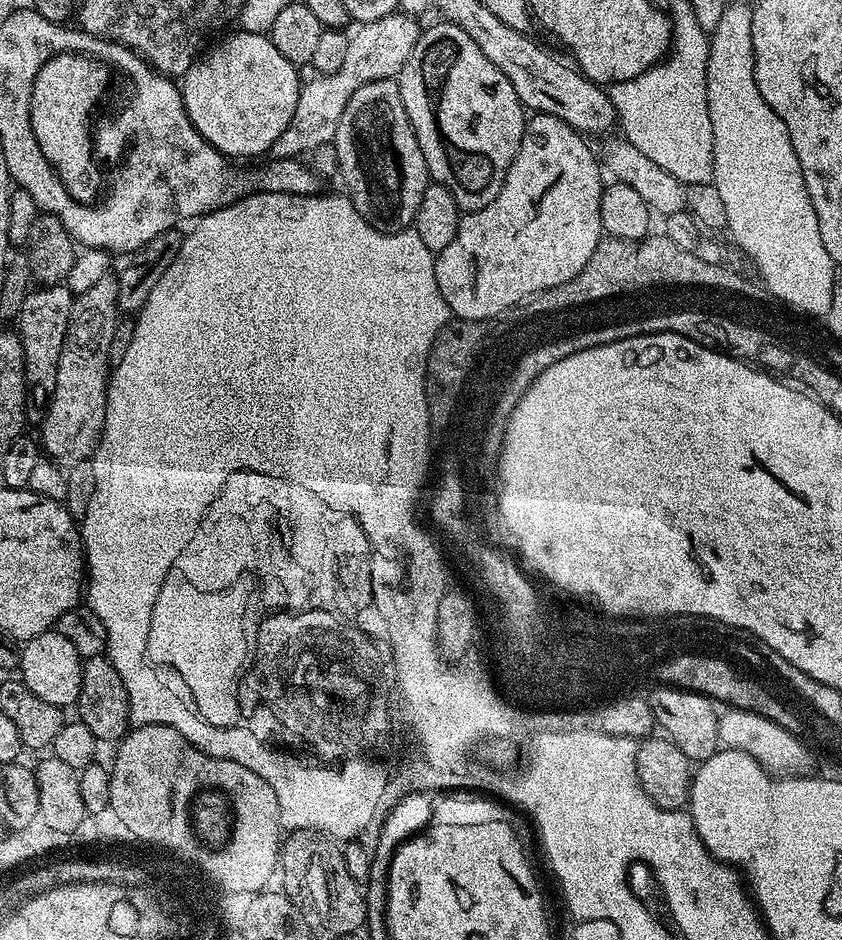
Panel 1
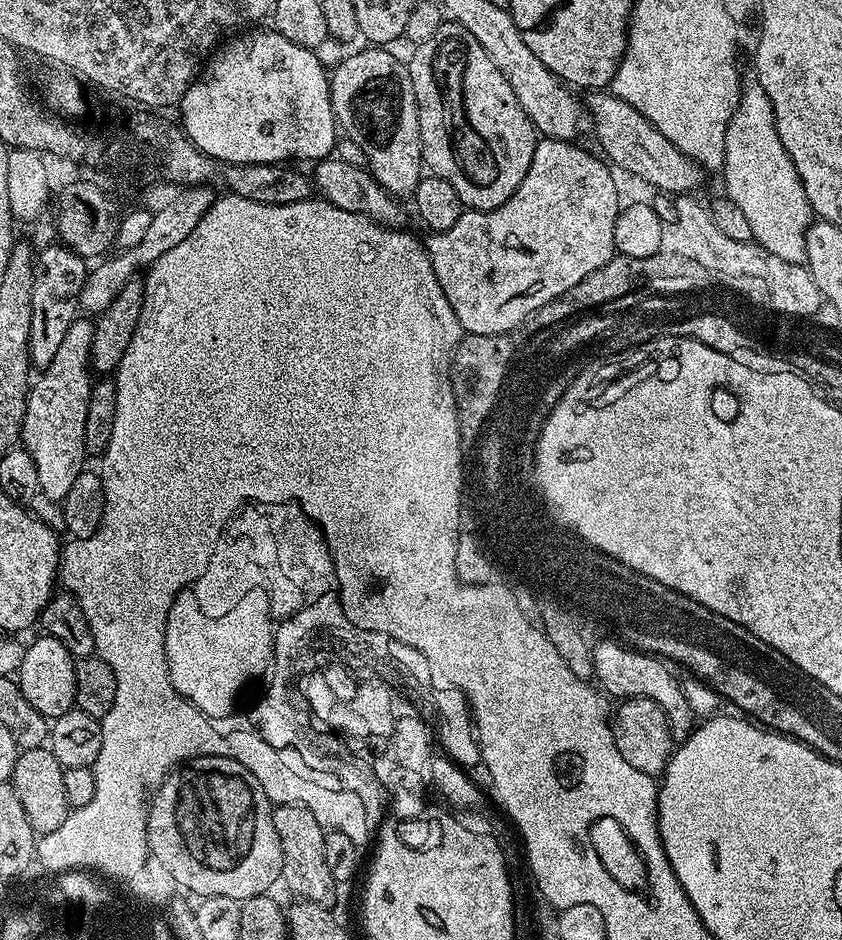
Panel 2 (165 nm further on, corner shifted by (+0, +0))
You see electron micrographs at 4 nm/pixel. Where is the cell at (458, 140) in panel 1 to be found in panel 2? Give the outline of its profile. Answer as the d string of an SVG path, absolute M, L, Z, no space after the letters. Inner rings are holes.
M440 23L433 36L415 45L414 51L416 53L412 60L407 61L407 65L418 106L423 167L431 175L446 178L446 182L454 186L465 209L489 212L502 206L502 202L506 202L506 198L518 190L534 158L538 133L526 110L522 110L518 98L514 98L514 90L510 90L510 82L506 82L502 70L498 70L498 66L490 62L490 54L478 46L478 38L474 38L474 34L460 24Z

